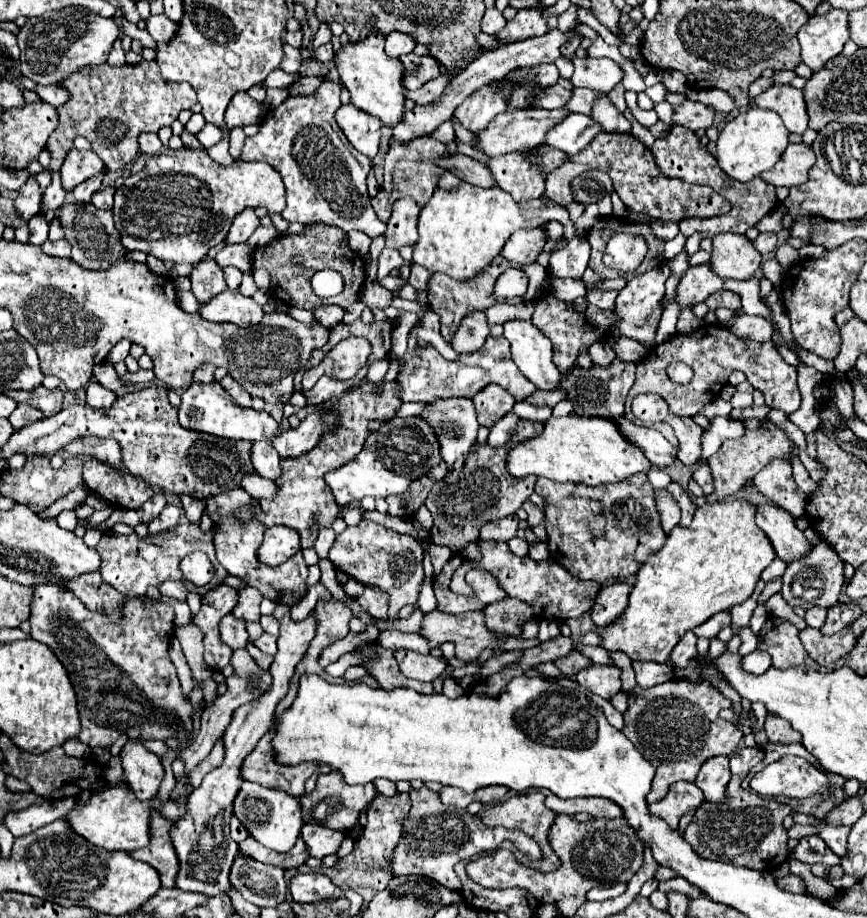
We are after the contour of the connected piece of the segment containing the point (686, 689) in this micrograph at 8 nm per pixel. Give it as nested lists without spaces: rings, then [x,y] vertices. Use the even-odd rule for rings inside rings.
[[[671,679],[665,681],[653,689],[641,689],[635,687],[629,693],[629,709],[623,713],[625,717],[625,727],[623,733],[625,737],[641,751],[641,755],[655,767],[655,779],[653,779],[653,787],[647,795],[647,803],[653,803],[661,797],[665,797],[667,789],[671,783],[675,781],[695,781],[701,765],[715,755],[733,755],[739,747],[739,741],[743,737],[741,729],[735,727],[733,723],[719,719],[721,709],[729,709],[731,701],[727,697],[723,697],[715,687],[711,687],[709,683],[691,683],[687,679]]]

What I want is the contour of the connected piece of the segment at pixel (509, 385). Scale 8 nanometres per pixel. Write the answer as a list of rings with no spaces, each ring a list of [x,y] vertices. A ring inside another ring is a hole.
[[[489,335],[485,345],[475,353],[463,353],[457,361],[443,359],[433,345],[417,347],[415,351],[407,351],[403,357],[403,369],[397,377],[399,383],[399,399],[401,401],[435,401],[435,399],[449,399],[449,397],[473,397],[477,391],[481,391],[489,383],[497,383],[503,389],[507,389],[515,401],[527,399],[535,389],[533,383],[527,381],[525,375],[513,365],[509,343],[505,337],[493,337]]]

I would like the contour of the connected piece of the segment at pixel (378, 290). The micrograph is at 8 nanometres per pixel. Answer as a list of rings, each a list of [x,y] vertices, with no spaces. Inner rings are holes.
[[[367,283],[361,291],[361,301],[369,309],[387,309],[387,307],[391,307],[393,295],[391,295],[391,291],[383,289],[379,283]]]

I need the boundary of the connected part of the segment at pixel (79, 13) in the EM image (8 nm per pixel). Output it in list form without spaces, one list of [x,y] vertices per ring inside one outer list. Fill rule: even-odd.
[[[87,9],[47,11],[41,17],[31,17],[17,33],[21,49],[21,73],[39,85],[55,85],[61,77],[85,67],[107,61],[111,43],[119,37],[119,27],[113,19],[89,13]]]

